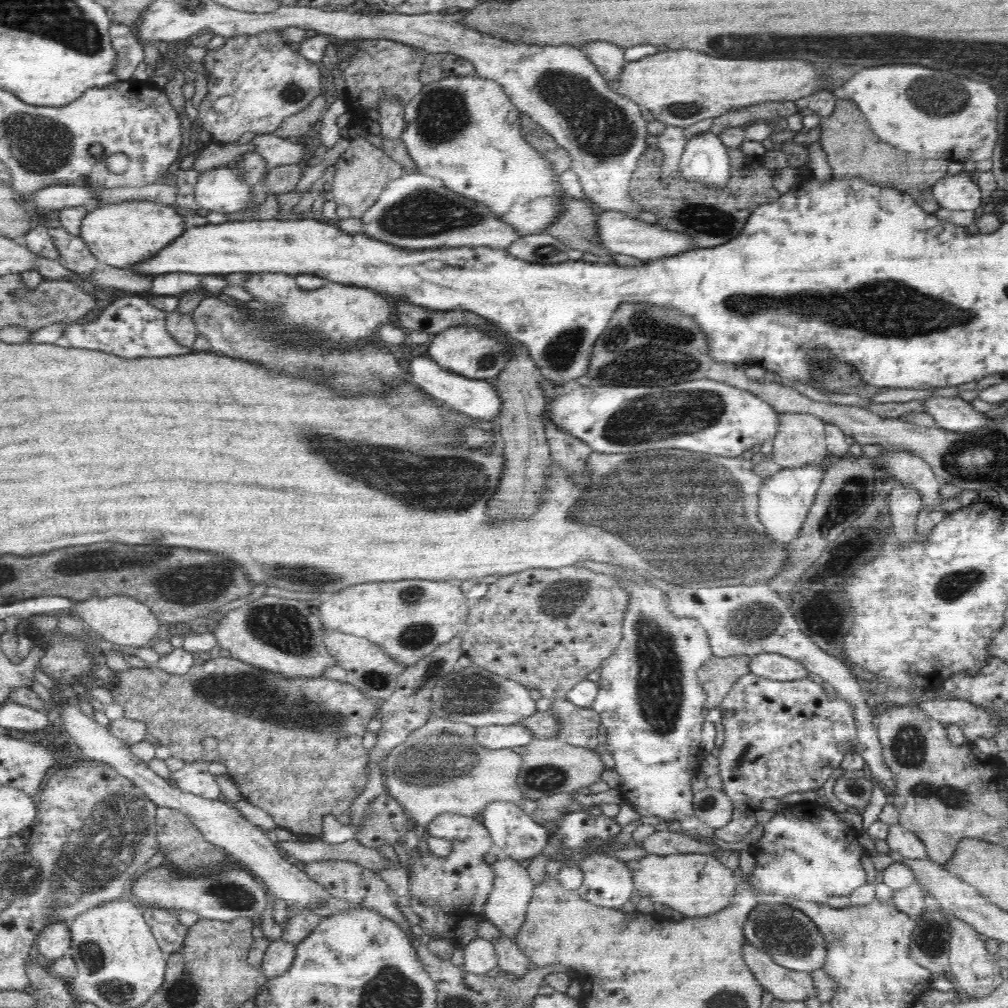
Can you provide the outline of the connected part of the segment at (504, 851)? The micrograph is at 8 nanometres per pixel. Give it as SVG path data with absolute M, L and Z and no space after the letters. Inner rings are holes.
M493 802L487 804L482 813L482 824L489 830L495 850L501 856L512 858L518 862L533 859L548 844L549 832L542 825L534 822L529 813L524 809L509 802Z

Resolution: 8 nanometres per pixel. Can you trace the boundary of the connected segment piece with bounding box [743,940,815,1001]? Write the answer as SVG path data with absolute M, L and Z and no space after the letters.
M744 941L743 957L758 982L775 999L804 1001L815 996L815 984L809 972L790 971L781 967L770 955Z

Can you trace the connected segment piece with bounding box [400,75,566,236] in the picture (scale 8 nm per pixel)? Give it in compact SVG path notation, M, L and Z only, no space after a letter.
M447 76L425 84L421 92L405 107L406 129L401 141L418 171L426 176L440 179L450 190L484 203L490 213L512 224L522 236L534 232L546 233L561 210L561 198L566 195L552 165L521 135L518 111L504 89L496 81L482 77Z

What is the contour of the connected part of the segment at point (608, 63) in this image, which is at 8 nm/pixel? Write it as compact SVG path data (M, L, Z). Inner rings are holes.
M586 42L582 48L606 80L617 79L624 66L624 50L610 42Z

